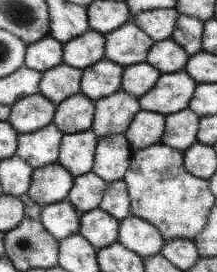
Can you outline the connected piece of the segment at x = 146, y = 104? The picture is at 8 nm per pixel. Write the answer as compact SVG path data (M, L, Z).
M184 70L160 74L155 85L138 99L141 110L162 116L177 113L188 107L196 83Z

